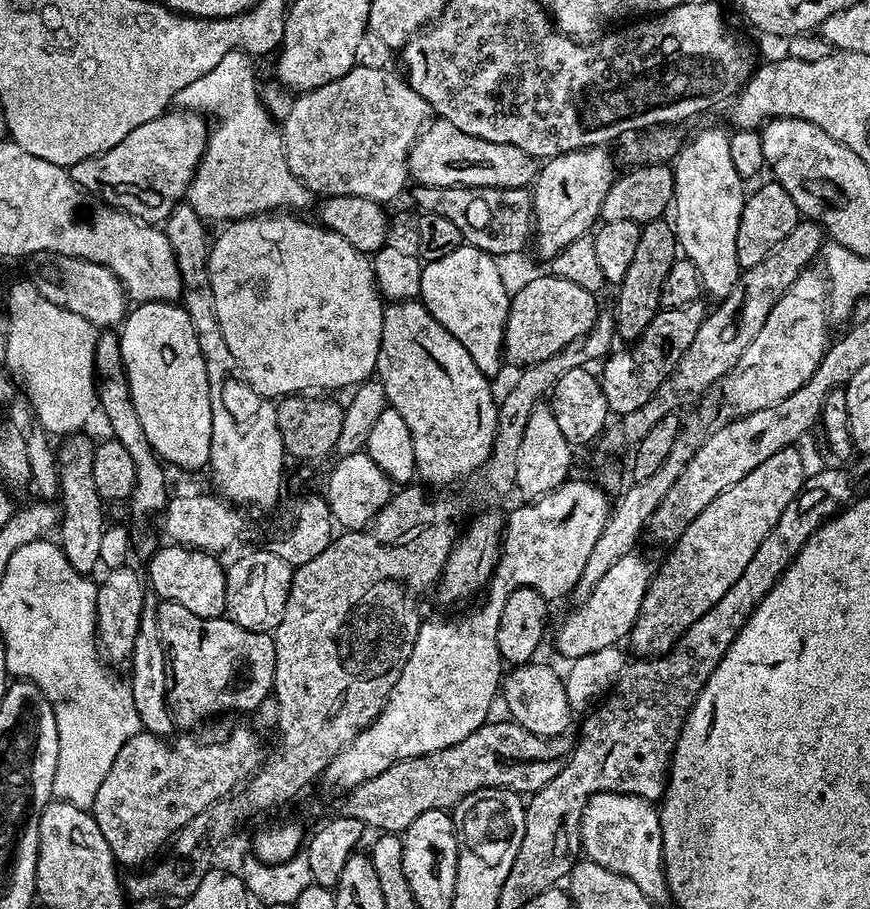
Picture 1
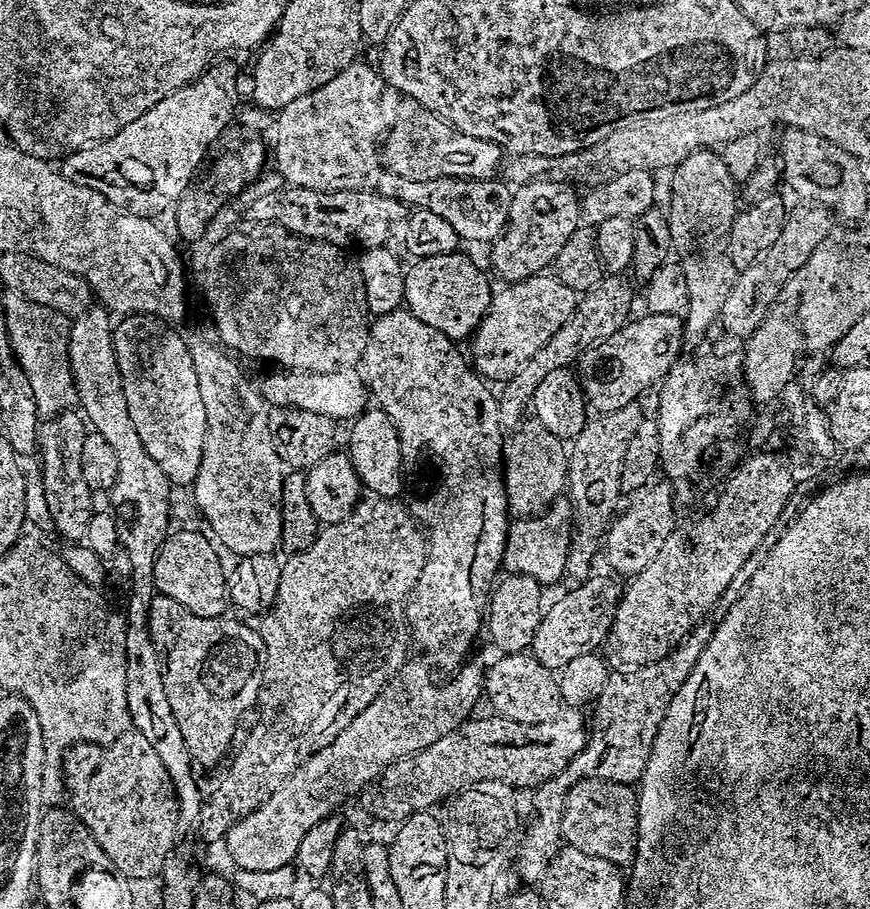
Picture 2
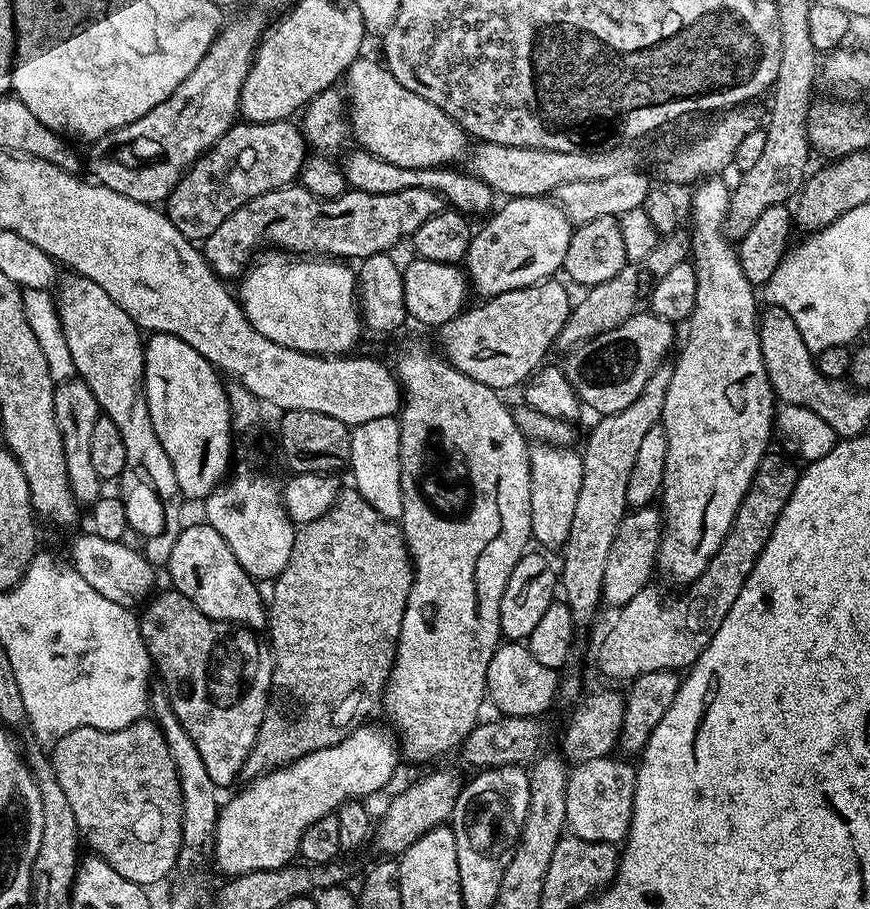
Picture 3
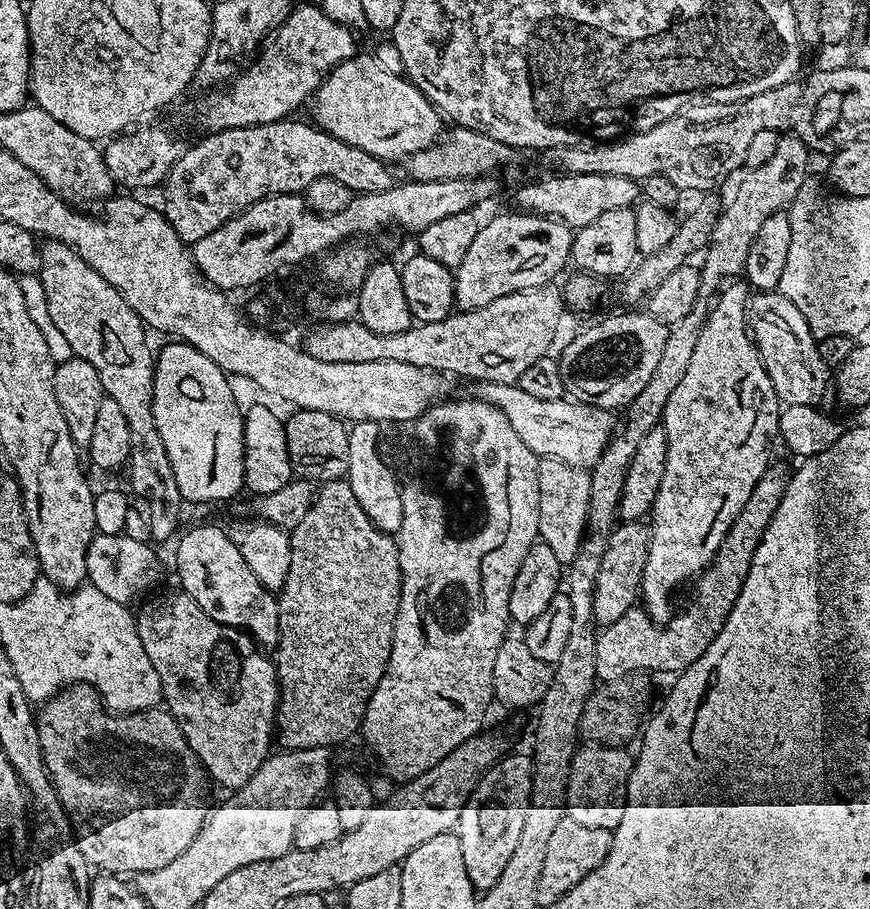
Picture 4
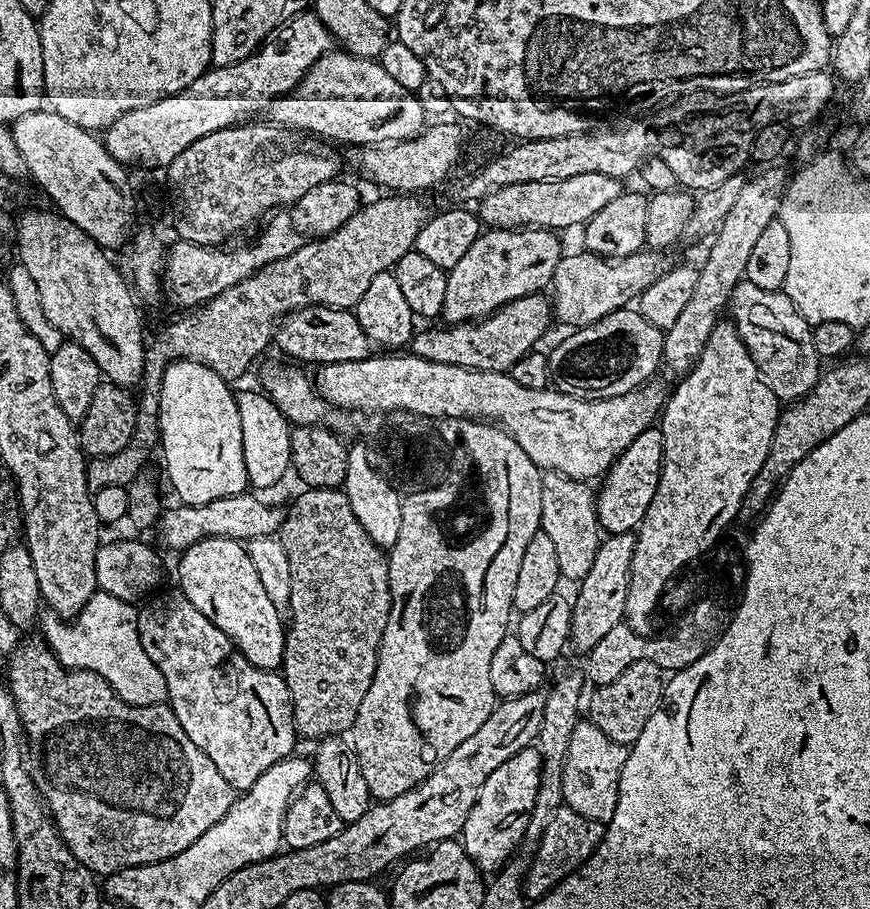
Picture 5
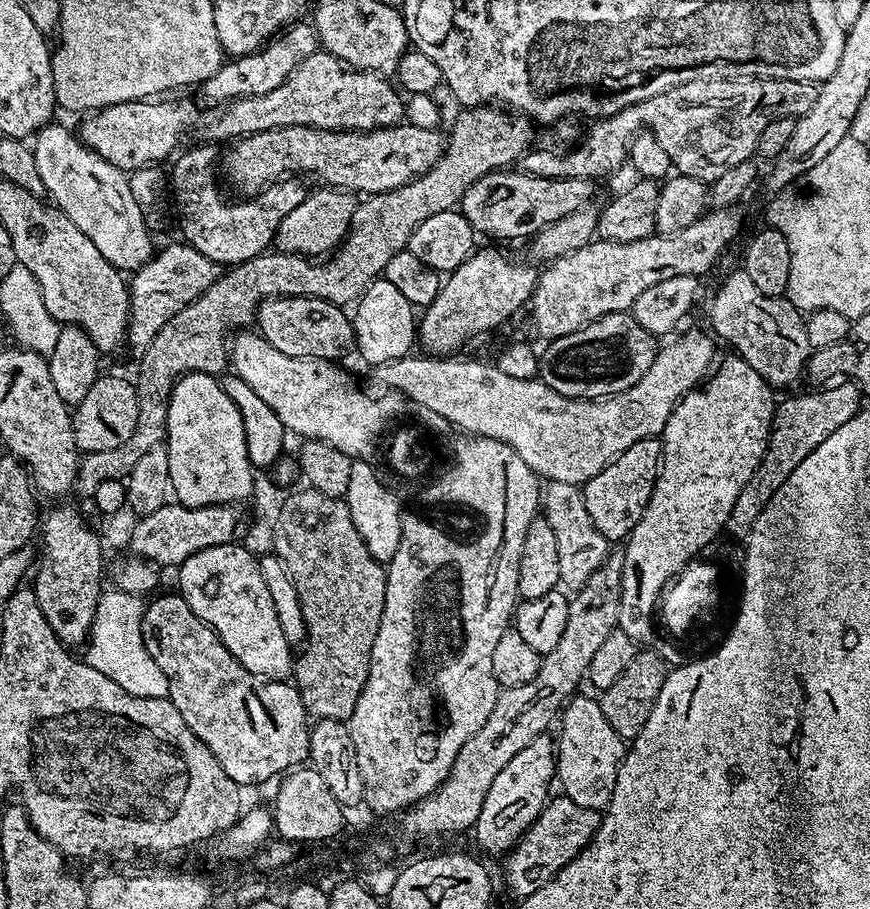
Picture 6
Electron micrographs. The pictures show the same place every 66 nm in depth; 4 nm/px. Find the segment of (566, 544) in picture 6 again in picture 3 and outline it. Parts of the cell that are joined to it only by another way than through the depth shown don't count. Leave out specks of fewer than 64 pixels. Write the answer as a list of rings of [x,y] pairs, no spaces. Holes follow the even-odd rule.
[[[536,442],[529,447],[531,539],[548,548],[563,549],[570,526],[574,522],[574,506],[578,506],[578,490],[582,490],[583,455],[559,444]]]

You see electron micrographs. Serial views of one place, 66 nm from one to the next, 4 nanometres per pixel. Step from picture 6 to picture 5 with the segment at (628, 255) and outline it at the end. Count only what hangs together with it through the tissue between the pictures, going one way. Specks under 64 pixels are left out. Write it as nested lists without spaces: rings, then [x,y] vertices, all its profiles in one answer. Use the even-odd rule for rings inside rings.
[[[580,250],[577,256],[561,255],[550,285],[550,303],[555,319],[575,330],[596,324],[598,318],[631,305],[646,290],[646,286],[650,286],[650,282],[666,271],[664,256],[665,253],[660,250],[641,250],[617,261],[593,256],[587,250]]]

